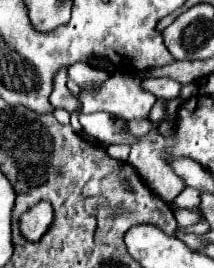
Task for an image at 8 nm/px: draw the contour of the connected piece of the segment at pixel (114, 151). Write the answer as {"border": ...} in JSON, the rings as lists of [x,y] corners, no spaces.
{"border":[[[113,144],[108,146],[106,152],[115,159],[126,161],[130,153],[130,147],[128,145]]]}

